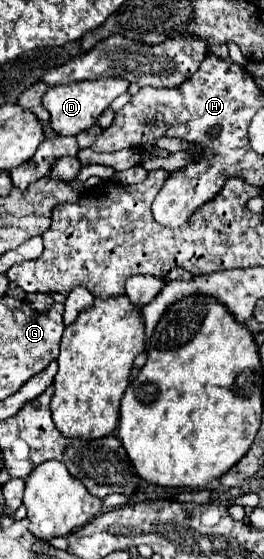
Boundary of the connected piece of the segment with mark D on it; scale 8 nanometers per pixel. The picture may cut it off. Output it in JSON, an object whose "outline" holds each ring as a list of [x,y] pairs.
{"outline":[[[105,78],[105,80],[81,80],[65,86],[51,86],[43,96],[43,108],[51,114],[51,128],[61,136],[75,136],[81,130],[93,126],[103,110],[123,92],[127,92],[129,82],[121,78]]]}

